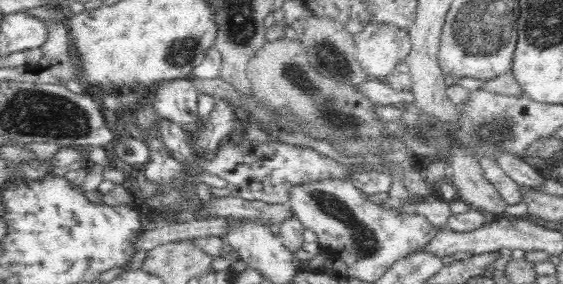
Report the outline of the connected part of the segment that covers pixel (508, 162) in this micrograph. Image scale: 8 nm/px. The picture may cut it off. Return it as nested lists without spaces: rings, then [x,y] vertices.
[[[500,153],[496,162],[506,175],[513,179],[519,186],[525,185],[536,188],[543,185],[543,182],[546,180],[541,171],[527,164],[522,156],[515,153]]]

